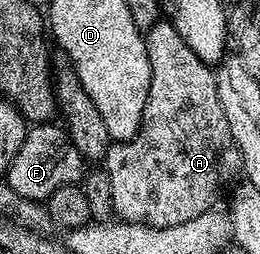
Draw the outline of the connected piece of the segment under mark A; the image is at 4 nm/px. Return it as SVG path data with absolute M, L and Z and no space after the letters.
M156 22L146 31L145 41L151 79L143 119L139 131L129 140L112 141L107 150L105 169L113 184L113 208L122 221L142 226L176 226L212 209L223 189L225 194L240 177L243 161L229 132L229 120L225 120L221 96L217 96L216 71L199 59L197 52L193 52L185 40L181 40L181 32L177 32L171 22Z

